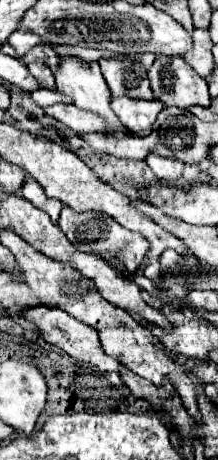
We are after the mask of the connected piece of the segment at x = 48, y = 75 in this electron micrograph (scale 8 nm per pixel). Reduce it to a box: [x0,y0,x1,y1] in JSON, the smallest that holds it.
[27,62,54,88]

